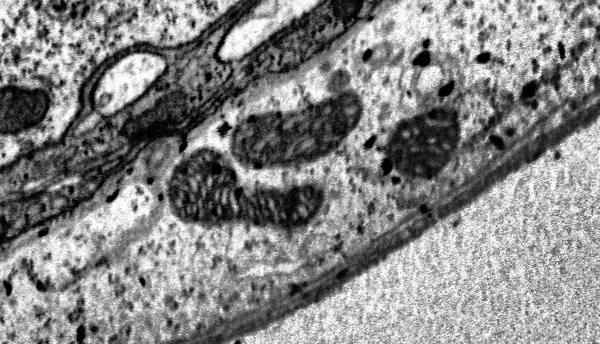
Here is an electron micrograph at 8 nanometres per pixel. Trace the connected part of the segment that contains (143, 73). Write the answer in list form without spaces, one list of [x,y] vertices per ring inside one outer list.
[[[135,50],[135,52],[123,54],[99,78],[99,82],[97,82],[95,90],[93,90],[93,106],[95,106],[95,110],[101,112],[103,116],[117,114],[119,110],[123,110],[129,104],[133,104],[135,100],[139,100],[165,72],[167,72],[167,58],[157,54],[157,52]]]

